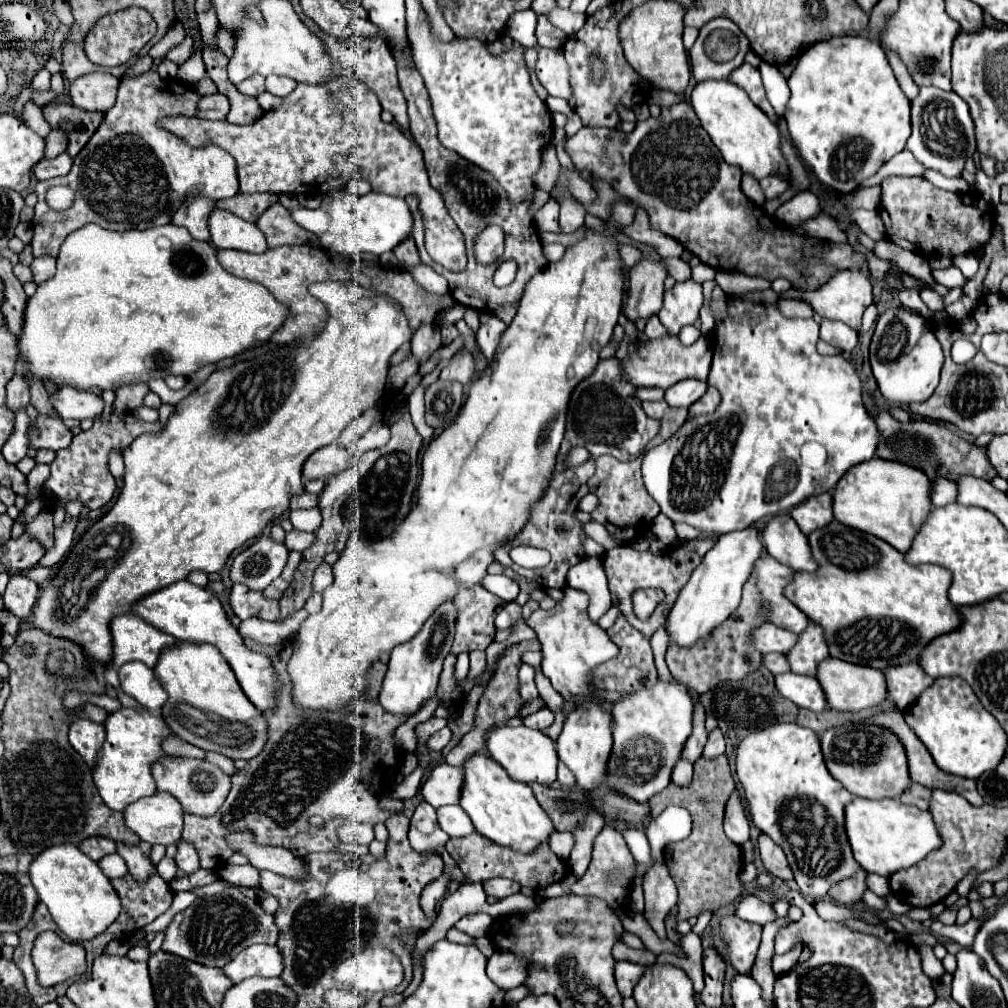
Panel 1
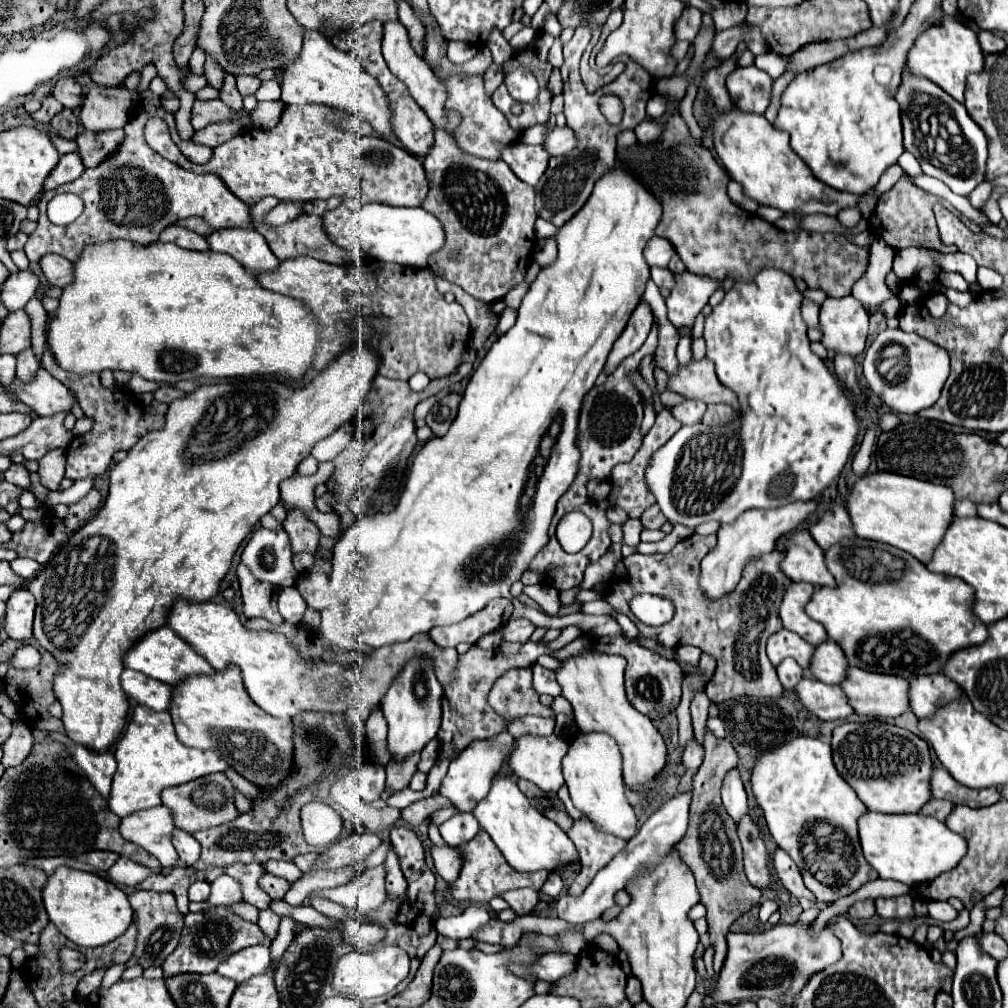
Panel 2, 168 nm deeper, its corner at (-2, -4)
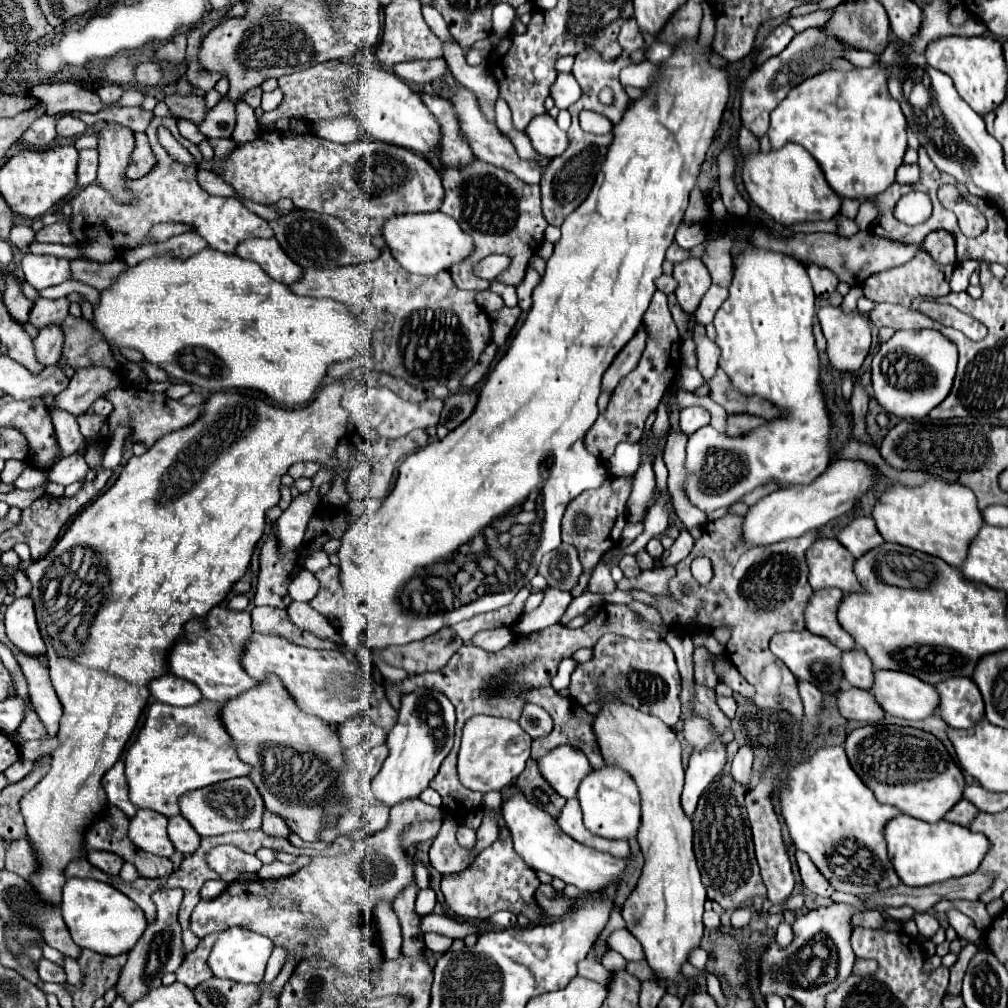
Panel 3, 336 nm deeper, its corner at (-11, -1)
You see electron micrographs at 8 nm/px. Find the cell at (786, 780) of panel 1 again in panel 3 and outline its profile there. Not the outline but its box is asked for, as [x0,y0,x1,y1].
[780,746,902,894]

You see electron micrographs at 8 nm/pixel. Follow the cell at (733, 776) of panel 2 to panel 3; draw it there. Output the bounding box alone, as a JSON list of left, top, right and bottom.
[732,746,752,786]

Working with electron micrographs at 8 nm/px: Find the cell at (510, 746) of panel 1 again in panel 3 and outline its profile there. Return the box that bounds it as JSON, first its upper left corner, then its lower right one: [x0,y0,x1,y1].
[538,746,592,800]

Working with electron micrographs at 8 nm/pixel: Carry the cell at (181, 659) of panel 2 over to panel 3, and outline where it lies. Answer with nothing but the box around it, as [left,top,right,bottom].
[170,606,258,702]

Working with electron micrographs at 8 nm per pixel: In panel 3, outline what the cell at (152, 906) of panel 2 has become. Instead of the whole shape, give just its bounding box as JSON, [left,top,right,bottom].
[116,890,184,1006]

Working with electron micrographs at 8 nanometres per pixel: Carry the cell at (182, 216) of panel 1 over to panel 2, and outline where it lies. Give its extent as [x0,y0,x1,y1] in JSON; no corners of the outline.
[159,225,209,251]

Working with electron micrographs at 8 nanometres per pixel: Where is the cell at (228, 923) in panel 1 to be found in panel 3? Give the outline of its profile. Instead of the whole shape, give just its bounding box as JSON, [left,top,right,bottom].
[176,932,218,990]

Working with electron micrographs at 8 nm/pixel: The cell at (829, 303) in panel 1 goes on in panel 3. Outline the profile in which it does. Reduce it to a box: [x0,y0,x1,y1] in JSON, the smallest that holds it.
[818,306,872,374]

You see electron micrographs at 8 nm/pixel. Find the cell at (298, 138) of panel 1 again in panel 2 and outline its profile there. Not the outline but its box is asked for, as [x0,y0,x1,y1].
[145,105,429,231]

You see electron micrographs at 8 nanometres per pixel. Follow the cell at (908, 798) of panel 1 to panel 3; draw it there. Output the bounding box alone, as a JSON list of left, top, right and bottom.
[944,798,978,826]

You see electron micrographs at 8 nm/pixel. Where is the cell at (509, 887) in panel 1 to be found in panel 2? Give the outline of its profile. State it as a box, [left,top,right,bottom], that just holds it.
[499,889,539,915]

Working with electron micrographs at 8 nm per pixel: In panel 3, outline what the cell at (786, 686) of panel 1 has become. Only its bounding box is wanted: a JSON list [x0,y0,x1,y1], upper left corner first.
[836,688,886,724]

